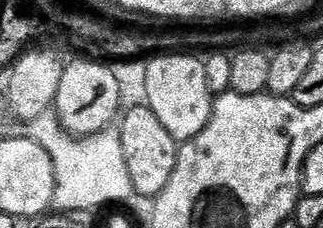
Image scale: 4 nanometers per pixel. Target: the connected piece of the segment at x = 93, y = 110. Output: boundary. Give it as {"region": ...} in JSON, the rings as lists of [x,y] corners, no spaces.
{"region":[[[77,58],[65,65],[60,78],[60,90],[54,99],[54,108],[56,109],[56,119],[60,125],[61,131],[67,136],[81,138],[83,136],[94,136],[97,132],[107,131],[110,124],[119,119],[120,111],[118,107],[122,104],[122,84],[118,81],[118,76],[113,72],[111,65],[106,62],[99,62],[89,58]]]}

